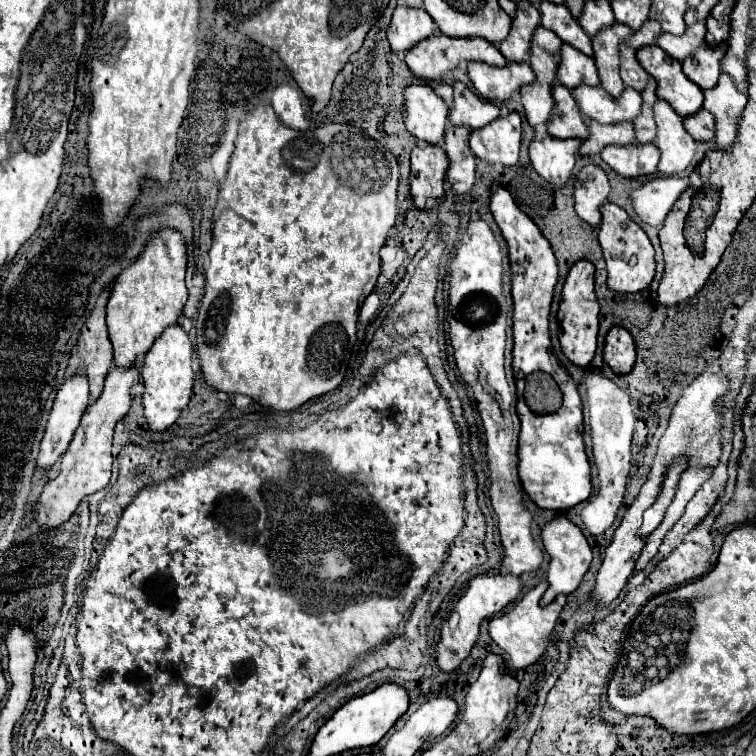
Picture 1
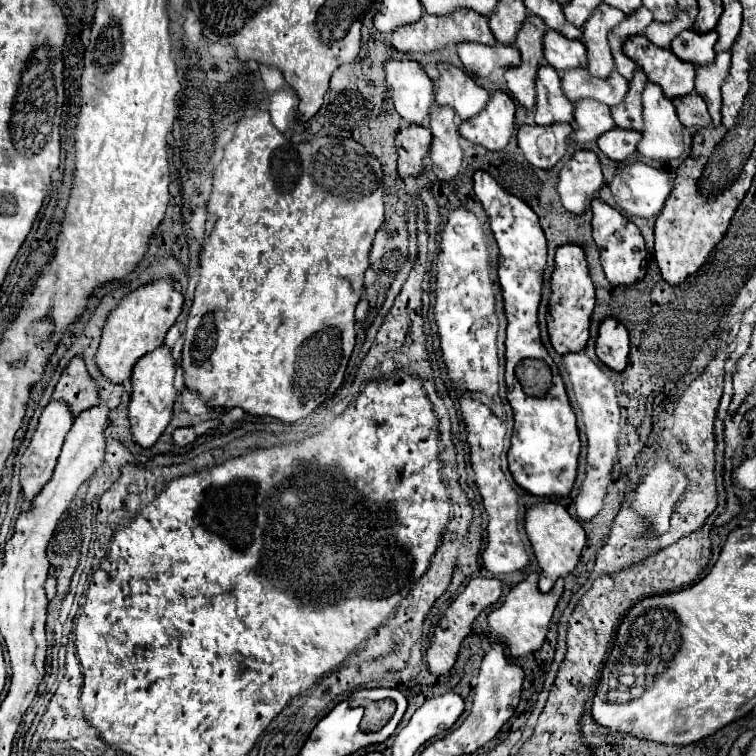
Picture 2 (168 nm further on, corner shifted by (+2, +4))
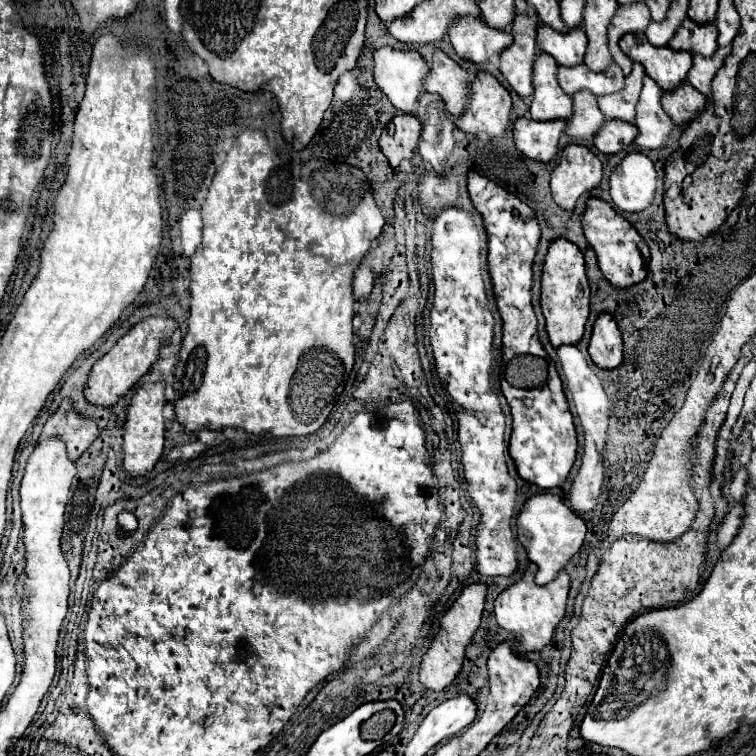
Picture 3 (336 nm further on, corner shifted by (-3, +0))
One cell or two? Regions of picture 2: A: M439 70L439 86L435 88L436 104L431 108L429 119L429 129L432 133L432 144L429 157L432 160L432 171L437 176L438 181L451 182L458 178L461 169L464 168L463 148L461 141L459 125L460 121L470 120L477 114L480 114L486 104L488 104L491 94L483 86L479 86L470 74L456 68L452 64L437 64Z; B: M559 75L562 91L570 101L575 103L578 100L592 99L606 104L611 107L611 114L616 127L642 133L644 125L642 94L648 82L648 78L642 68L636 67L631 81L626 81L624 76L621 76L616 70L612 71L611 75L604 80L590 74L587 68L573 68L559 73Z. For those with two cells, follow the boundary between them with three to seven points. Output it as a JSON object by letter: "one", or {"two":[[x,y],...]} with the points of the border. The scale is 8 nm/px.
{"A":{"two":[[436,104],[451,107],[458,120]]},"B":{"two":[[629,81],[625,98],[620,103],[611,107]]}}

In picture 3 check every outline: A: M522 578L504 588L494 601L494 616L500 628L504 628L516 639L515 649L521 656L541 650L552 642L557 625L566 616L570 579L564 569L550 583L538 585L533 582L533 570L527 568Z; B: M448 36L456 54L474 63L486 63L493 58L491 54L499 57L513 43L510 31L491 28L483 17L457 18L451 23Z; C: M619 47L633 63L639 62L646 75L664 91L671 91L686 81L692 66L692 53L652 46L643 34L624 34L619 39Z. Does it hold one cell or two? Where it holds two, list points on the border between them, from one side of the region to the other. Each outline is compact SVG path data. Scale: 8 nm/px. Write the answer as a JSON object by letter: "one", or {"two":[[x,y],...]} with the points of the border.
{"A":"one","B":"one","C":"one"}

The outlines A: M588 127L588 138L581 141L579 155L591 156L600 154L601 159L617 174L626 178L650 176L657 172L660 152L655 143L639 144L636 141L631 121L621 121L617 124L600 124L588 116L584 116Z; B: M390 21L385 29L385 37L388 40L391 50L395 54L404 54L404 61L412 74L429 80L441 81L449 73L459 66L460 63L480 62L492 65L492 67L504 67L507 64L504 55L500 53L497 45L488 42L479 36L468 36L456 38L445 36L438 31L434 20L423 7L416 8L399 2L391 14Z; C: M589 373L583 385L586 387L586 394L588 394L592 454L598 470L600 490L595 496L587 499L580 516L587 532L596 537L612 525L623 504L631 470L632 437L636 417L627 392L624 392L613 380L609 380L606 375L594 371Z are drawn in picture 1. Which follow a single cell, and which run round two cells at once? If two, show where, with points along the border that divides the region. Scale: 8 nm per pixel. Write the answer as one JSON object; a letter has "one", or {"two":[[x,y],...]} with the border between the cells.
{"A":{"two":[[636,142],[610,143],[600,153]]},"B":{"two":[[437,31],[412,45],[404,54]]},"C":"one"}

